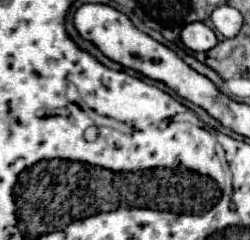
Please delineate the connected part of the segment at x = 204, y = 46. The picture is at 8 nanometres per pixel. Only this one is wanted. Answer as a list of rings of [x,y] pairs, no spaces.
[[[192,22],[182,30],[182,42],[196,52],[210,50],[218,44],[218,38],[212,28],[208,28],[204,22]]]

